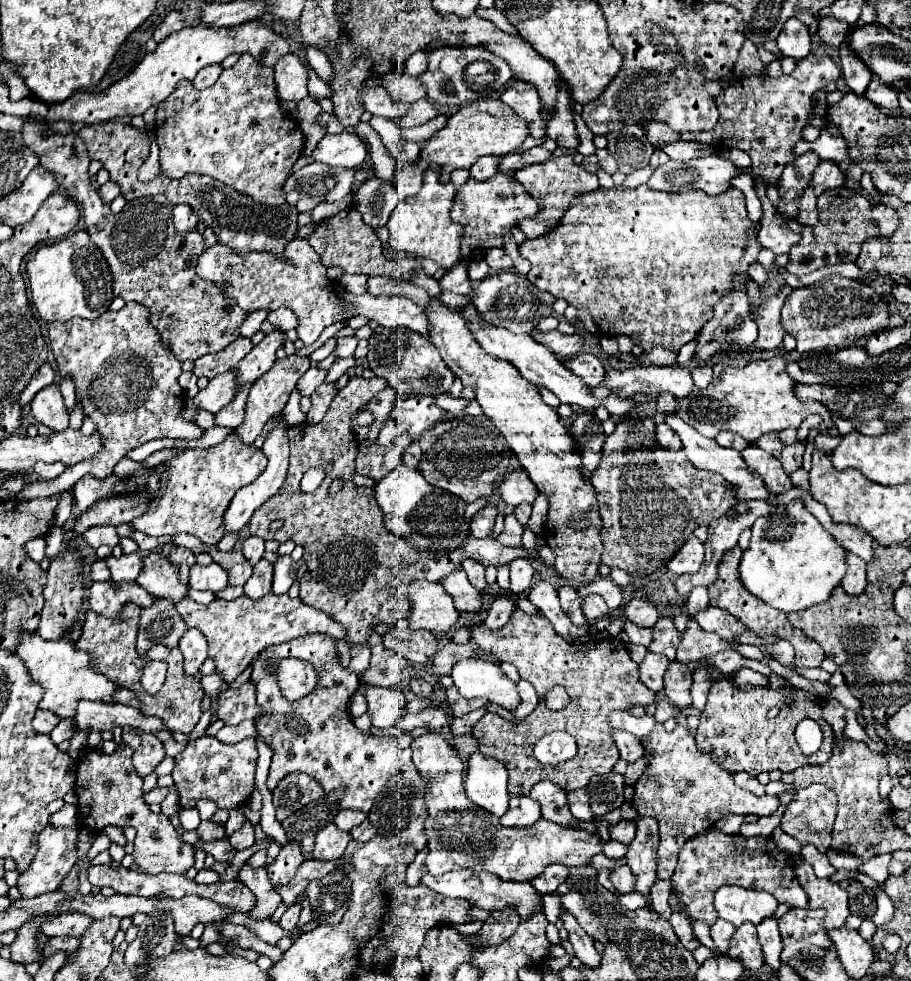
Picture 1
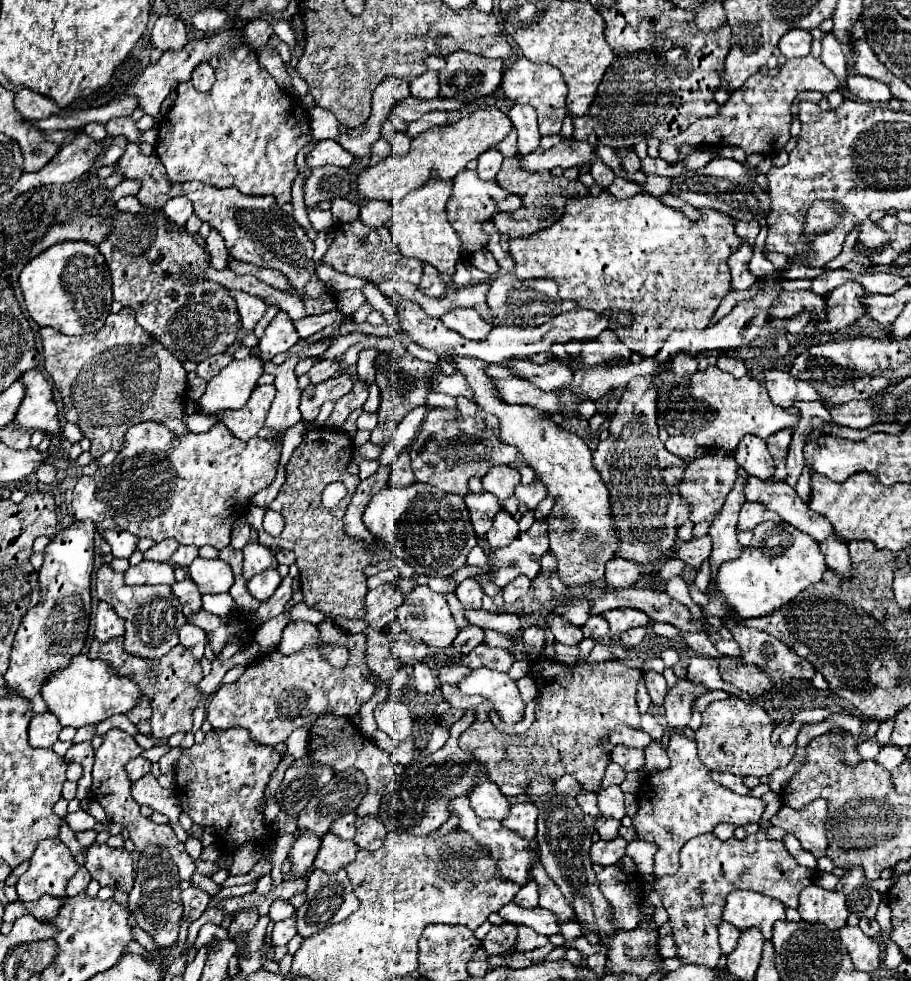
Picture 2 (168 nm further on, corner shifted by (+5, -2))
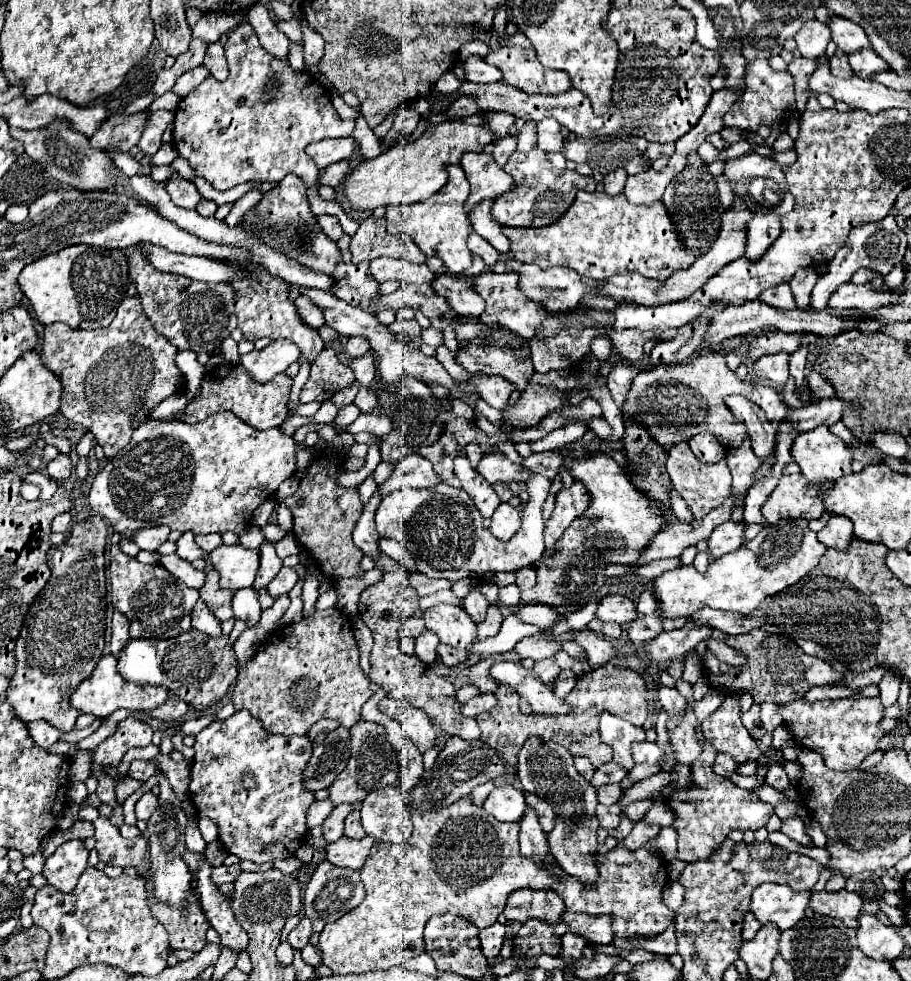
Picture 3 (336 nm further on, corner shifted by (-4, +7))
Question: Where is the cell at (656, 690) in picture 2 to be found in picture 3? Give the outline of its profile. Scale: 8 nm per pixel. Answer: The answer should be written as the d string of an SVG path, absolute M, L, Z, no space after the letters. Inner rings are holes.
M663 685L659 687L659 703L669 713L669 717L683 717L685 709L687 709L685 697L681 693L677 693L677 689L669 689Z

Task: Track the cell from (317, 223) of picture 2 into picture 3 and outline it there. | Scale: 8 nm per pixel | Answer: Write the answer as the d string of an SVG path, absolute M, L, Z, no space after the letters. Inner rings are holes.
M249 23L239 25L229 33L229 41L225 45L225 55L229 61L229 77L225 81L217 81L215 77L207 77L195 91L191 91L185 99L179 101L173 121L173 141L181 157L189 161L189 165L197 171L197 175L205 177L217 191L233 189L239 183L247 181L275 181L279 183L287 173L299 175L307 187L315 185L319 179L317 167L313 159L305 153L305 147L313 141L321 139L337 139L351 137L355 129L355 121L345 121L337 115L331 97L325 87L321 87L309 73L295 73L285 59L279 59L267 53L253 27ZM269 73L283 79L281 91L277 99L263 101L263 85L269 81Z

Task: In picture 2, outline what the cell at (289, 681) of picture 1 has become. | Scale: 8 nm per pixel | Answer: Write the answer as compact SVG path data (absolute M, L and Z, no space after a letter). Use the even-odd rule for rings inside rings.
M326 620L320 628L322 642L334 642L350 650L350 664L346 670L336 670L320 660L316 648L304 648L294 656L282 656L280 652L260 654L246 672L234 682L222 686L210 698L210 724L226 730L232 726L246 728L260 744L284 742L292 730L310 728L316 716L332 712L338 716L354 716L364 702L368 702L378 684L372 682L372 672L366 664L366 636L350 634Z

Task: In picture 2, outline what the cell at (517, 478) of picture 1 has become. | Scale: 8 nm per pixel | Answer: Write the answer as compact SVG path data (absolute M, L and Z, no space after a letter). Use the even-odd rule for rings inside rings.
M492 466L482 478L486 492L494 494L500 502L514 496L514 488L520 484L520 472L512 466Z

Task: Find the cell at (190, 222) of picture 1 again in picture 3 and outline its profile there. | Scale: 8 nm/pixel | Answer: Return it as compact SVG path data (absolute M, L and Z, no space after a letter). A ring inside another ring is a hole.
M173 179L173 181L165 183L165 189L167 189L171 201L183 209L195 209L201 199L201 193L197 191L197 187L187 179Z

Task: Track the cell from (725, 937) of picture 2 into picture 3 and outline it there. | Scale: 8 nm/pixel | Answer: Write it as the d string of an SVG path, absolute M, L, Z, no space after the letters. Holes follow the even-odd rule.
M747 913L745 915L745 921L743 921L743 941L753 939L759 929L761 929L761 923L755 919L753 913Z

